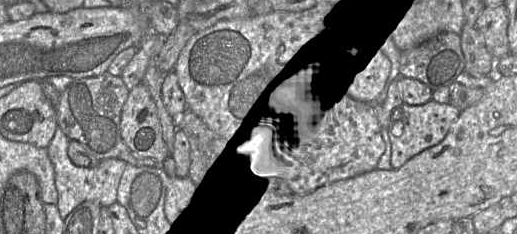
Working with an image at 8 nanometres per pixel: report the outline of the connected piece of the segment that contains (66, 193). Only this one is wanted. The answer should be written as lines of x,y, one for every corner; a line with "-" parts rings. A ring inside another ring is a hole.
57,127
53,138
46,147
54,166
55,186
58,193
56,206
62,218
66,217
78,204
90,200
108,207
117,202
117,188
127,162
118,158
100,160
96,167
80,167
72,163
68,156
70,139

